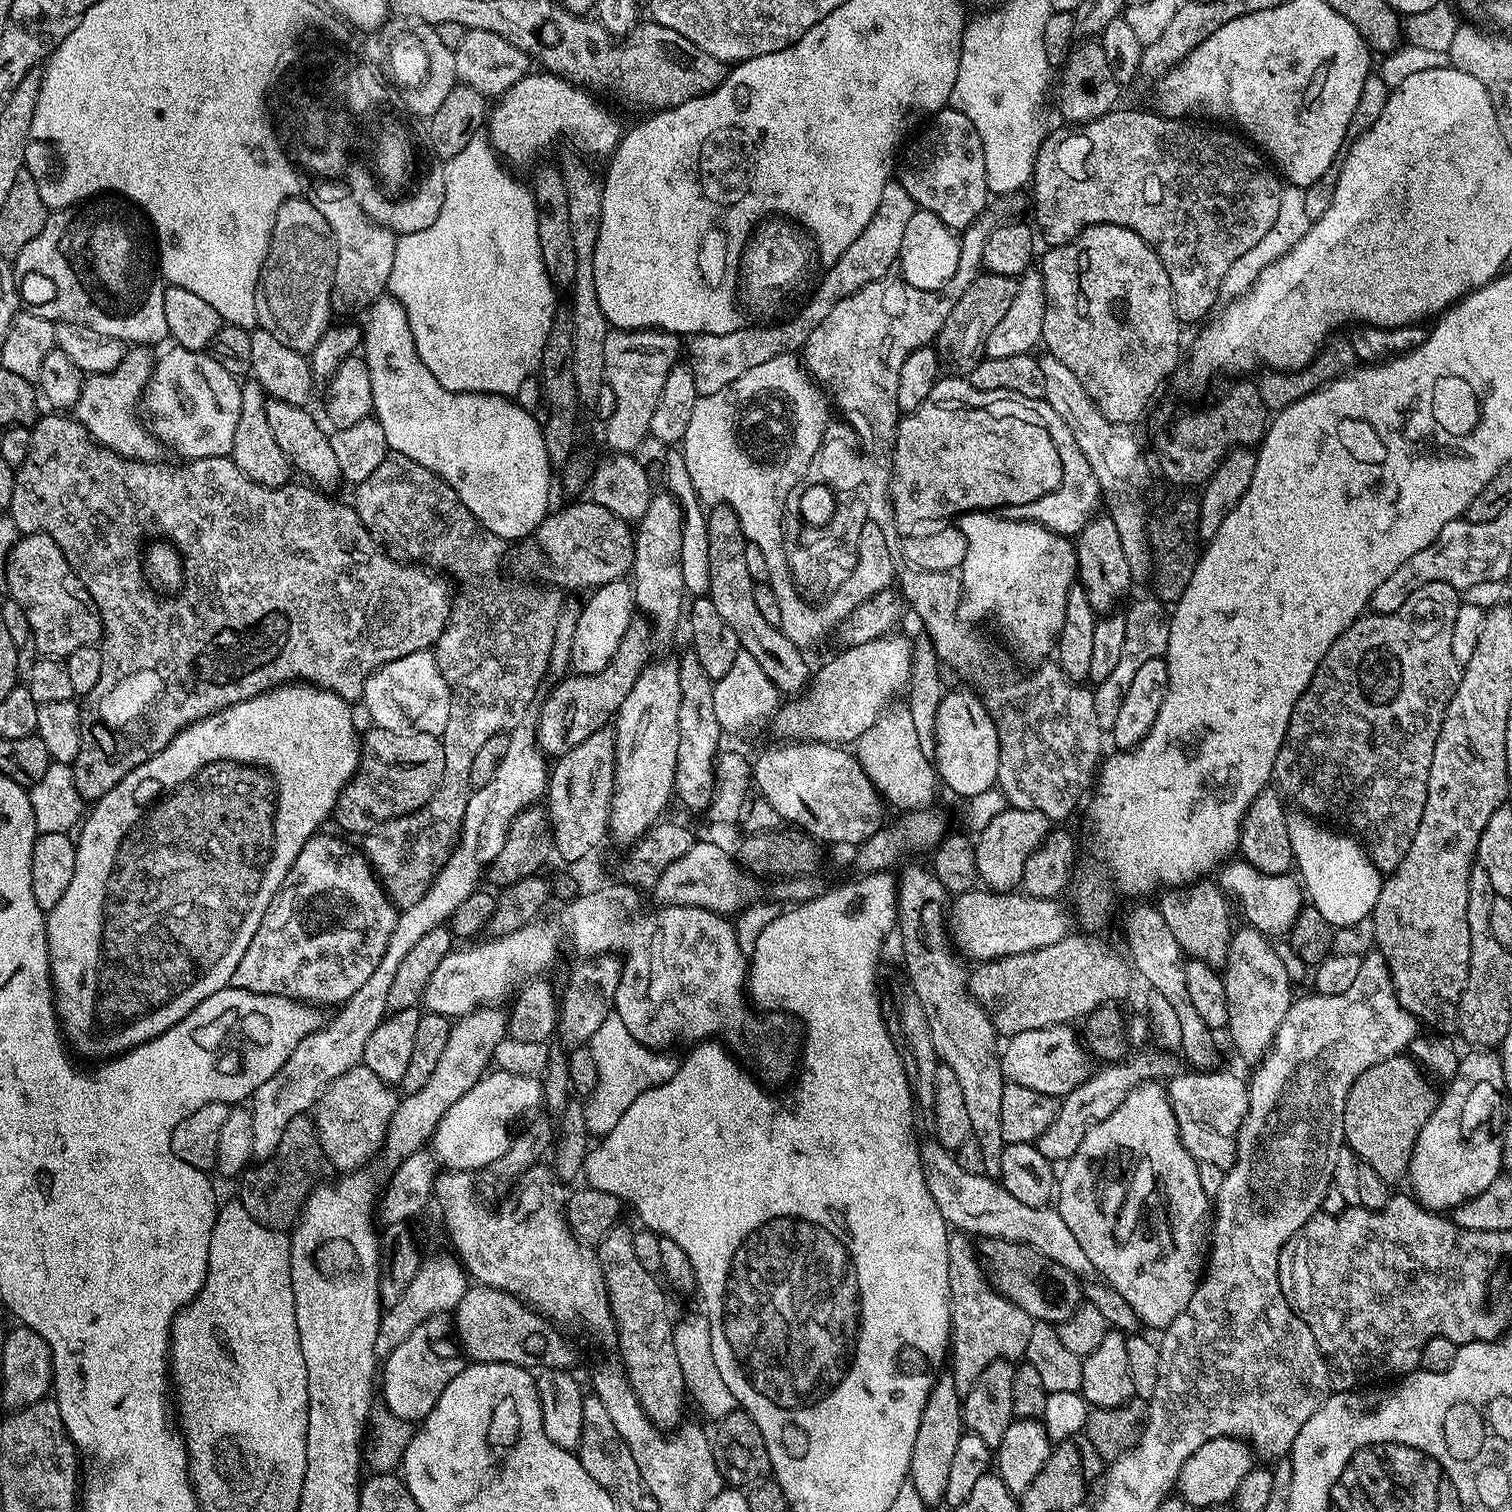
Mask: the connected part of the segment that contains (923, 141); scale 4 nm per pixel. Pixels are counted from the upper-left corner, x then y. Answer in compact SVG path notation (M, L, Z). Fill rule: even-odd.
M951 106L943 108L925 124L928 125L924 133L908 149L903 149L898 164L898 183L904 187L906 194L910 194L917 209L938 214L947 228L968 228L983 214L990 201L982 138L978 138L974 122Z

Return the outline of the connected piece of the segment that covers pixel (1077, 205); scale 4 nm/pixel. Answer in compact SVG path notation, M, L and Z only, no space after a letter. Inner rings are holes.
M1120 106L1107 112L1102 118L1079 125L1075 130L1072 130L1069 136L1064 136L1061 140L1056 136L1045 135L1040 142L1040 149L1032 167L1030 181L1032 208L1036 211L1034 228L1039 239L1041 236L1046 242L1045 245L1048 246L1068 244L1079 232L1083 232L1084 229L1095 224L1113 224L1114 226L1126 226L1126 230L1134 230L1134 234L1138 234L1138 238L1146 241L1154 250L1154 254L1158 254L1162 266L1166 266L1166 274L1170 278L1170 286L1172 287L1172 301L1176 316L1180 319L1181 325L1188 326L1195 320L1201 319L1200 321L1203 321L1217 307L1220 300L1222 278L1226 278L1226 270L1230 270L1230 266L1234 266L1234 262L1238 258L1242 258L1242 254L1246 254L1246 250L1251 250L1269 232L1270 226L1274 226L1274 218L1278 218L1282 180L1270 167L1269 161L1251 143L1245 142L1239 135L1236 135L1237 137L1231 136L1228 132L1219 132L1216 129L1219 127L1216 126L1203 128L1200 125L1203 123L1200 122L1189 122L1184 118L1173 118L1157 114L1155 111L1152 112L1139 112L1136 108Z

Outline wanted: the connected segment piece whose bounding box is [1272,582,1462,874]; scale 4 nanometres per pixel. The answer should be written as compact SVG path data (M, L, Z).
M1430 582L1406 602L1397 612L1390 614L1365 614L1353 622L1346 631L1341 634L1334 646L1326 650L1326 658L1314 670L1314 678L1310 678L1310 686L1306 686L1304 693L1298 698L1294 710L1290 714L1290 722L1286 726L1286 738L1278 750L1278 758L1274 762L1274 784L1285 797L1293 800L1299 811L1306 812L1312 818L1325 818L1333 816L1336 820L1345 820L1351 831L1358 837L1359 843L1366 849L1373 866L1381 874L1389 874L1400 865L1402 858L1406 858L1406 850L1410 850L1410 842L1414 838L1414 830L1418 822L1422 822L1422 810L1426 806L1426 794L1428 793L1428 779L1430 778L1430 762L1434 758L1434 742L1438 742L1440 727L1444 721L1444 715L1448 709L1450 698L1456 689L1456 683L1460 681L1462 665L1454 662L1451 643L1454 635L1454 618L1458 618L1458 610L1462 603L1461 593L1446 582Z

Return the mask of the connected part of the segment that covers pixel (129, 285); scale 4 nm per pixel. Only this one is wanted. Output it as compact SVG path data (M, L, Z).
M96 198L71 208L49 211L42 234L26 242L14 257L14 271L17 277L33 272L46 274L54 282L56 295L45 304L35 305L34 311L53 322L81 324L83 328L118 338L128 346L153 346L159 340L169 339L166 326L165 281L158 275L158 264L154 252L148 249L144 237L145 225L135 220L124 208L111 204L111 199Z

